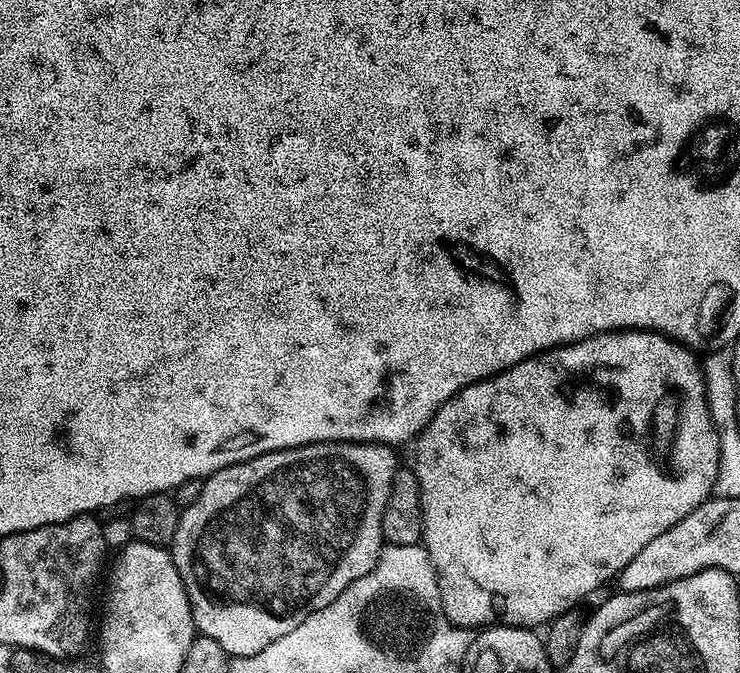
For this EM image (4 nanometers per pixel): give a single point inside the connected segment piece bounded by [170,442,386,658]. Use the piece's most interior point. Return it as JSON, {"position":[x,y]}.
{"position":[252,571]}

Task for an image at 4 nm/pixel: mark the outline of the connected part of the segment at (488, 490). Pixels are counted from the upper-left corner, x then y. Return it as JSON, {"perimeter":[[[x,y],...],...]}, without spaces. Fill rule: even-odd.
{"perimeter":[[[647,330],[599,332],[597,336],[588,336],[584,340],[575,340],[572,344],[566,344],[558,348],[549,348],[546,352],[541,352],[526,358],[522,362],[518,362],[514,366],[510,366],[505,372],[500,372],[496,376],[488,376],[484,380],[479,380],[470,386],[466,386],[461,392],[451,396],[434,414],[434,418],[430,418],[430,422],[424,427],[424,431],[420,433],[415,441],[414,447],[416,447],[414,471],[420,483],[421,508],[424,511],[422,543],[432,559],[432,565],[440,583],[442,606],[446,610],[448,620],[451,624],[457,624],[458,627],[469,630],[480,630],[485,626],[499,625],[501,622],[505,625],[516,625],[519,628],[536,630],[539,629],[539,624],[541,626],[547,625],[555,620],[556,617],[573,611],[577,607],[575,604],[579,600],[586,599],[595,588],[602,587],[607,580],[608,583],[615,581],[616,575],[626,566],[626,562],[630,562],[630,558],[634,558],[634,554],[638,554],[638,550],[644,549],[649,542],[654,542],[654,538],[658,538],[658,534],[666,534],[666,530],[670,530],[670,526],[682,522],[682,518],[686,518],[686,514],[690,514],[699,504],[703,504],[705,500],[709,499],[716,487],[716,476],[720,466],[720,435],[716,432],[716,426],[708,409],[701,357],[693,349],[689,348],[687,344],[681,343],[671,336],[666,336],[662,332],[650,332]]]}

